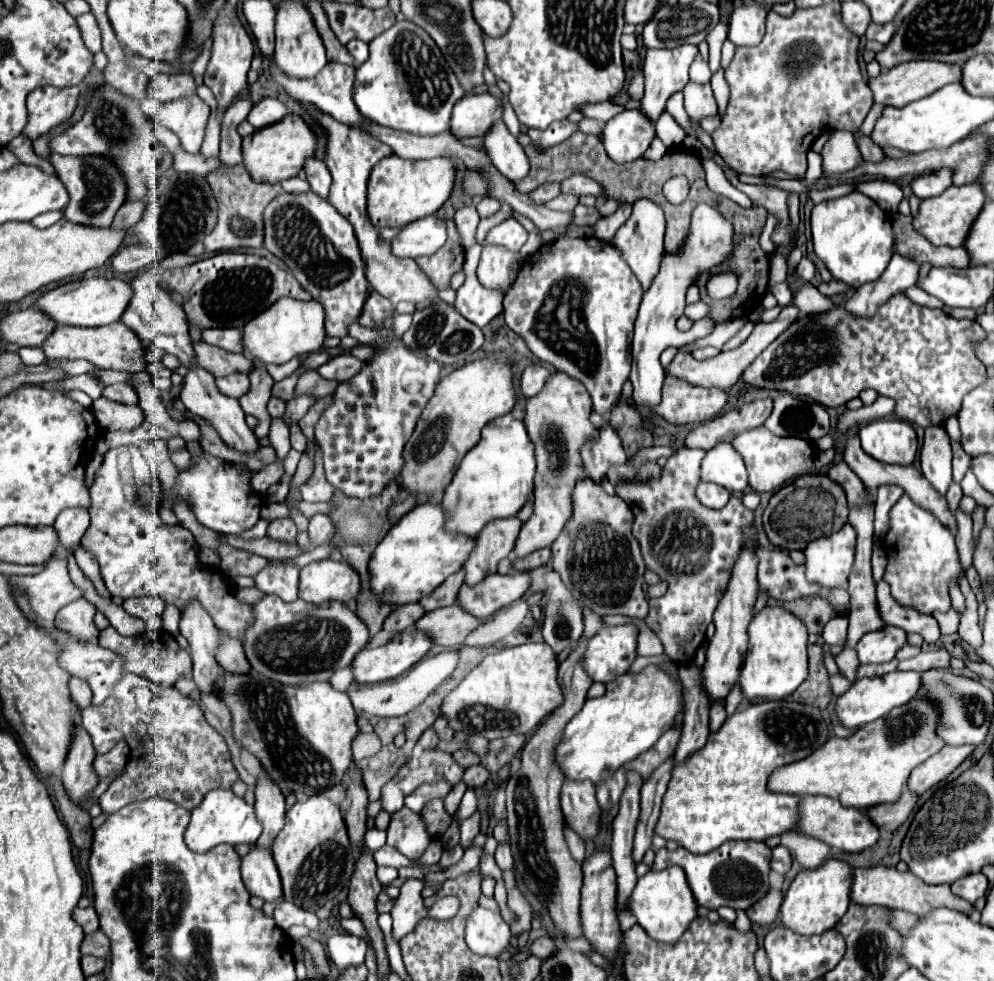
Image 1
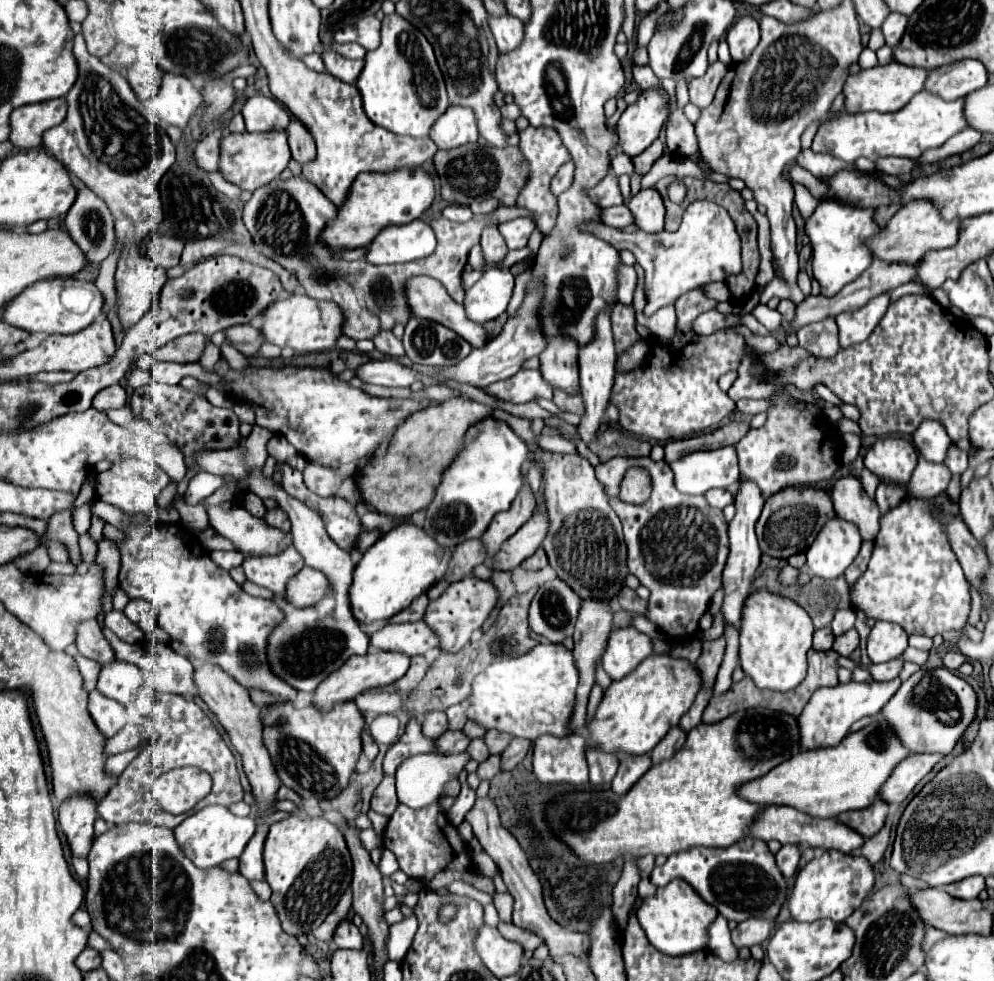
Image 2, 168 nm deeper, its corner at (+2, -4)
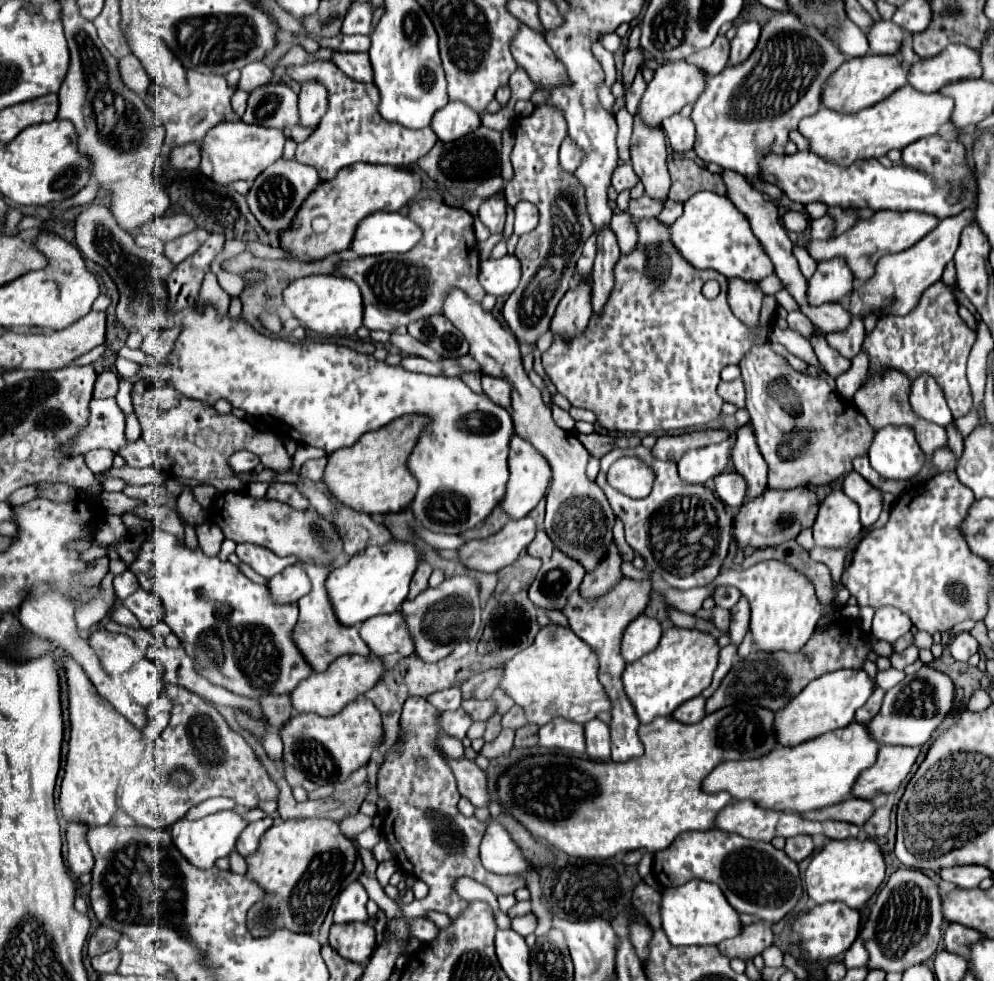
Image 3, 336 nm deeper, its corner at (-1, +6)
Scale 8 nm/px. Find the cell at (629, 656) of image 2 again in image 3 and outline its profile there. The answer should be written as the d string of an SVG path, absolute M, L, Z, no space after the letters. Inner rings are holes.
M645 614L637 616L623 632L621 640L621 656L627 664L639 660L647 652L651 652L661 640L661 624L655 618Z

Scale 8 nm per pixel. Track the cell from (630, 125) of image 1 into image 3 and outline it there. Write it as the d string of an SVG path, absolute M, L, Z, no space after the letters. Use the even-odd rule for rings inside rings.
M671 62L667 66L659 66L655 70L653 80L647 84L647 90L639 102L637 108L637 116L643 120L643 124L647 124L649 128L661 126L661 122L677 112L681 112L681 108L689 102L695 102L699 98L699 94L705 88L705 78L701 78L701 74L697 72L697 68L693 68L687 62Z

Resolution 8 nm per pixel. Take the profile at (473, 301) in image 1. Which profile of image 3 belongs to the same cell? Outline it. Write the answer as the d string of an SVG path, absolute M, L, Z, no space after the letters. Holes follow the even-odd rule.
M503 256L499 260L485 260L479 266L479 282L487 294L499 298L509 296L513 288L517 288L517 280L521 276L521 266L515 256Z

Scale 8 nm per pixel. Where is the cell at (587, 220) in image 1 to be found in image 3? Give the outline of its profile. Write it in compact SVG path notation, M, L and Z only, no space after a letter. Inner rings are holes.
M641 196L637 200L629 200L629 208L627 212L639 222L641 218L651 218L651 216L657 216L663 208L663 202L657 204L657 200L649 200L647 196Z

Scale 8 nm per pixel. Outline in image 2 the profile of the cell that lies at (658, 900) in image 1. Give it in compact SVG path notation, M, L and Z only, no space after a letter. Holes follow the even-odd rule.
M672 880L668 886L658 888L650 898L644 898L636 912L650 944L666 956L684 956L708 948L708 928L716 920L718 910L708 902L702 902L700 894L682 880Z

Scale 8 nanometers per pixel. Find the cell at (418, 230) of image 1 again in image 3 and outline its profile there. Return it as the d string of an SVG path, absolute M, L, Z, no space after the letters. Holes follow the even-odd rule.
M377 212L357 226L351 250L357 256L409 252L423 238L423 230L399 212Z

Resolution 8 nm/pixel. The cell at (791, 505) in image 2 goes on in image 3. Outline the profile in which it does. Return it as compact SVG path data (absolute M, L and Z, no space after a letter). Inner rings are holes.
M767 488L757 500L749 500L749 504L743 504L743 508L737 512L735 540L737 540L739 548L779 546L783 542L795 540L801 530L811 528L817 512L819 512L819 498L809 488L791 488L791 490Z

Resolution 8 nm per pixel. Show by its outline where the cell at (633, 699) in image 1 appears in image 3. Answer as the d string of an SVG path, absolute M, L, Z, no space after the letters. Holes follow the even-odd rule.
M675 626L667 628L659 646L645 654L641 660L627 664L621 676L625 694L631 700L639 722L651 724L657 716L669 718L675 708L699 696L711 684L711 676L717 668L717 658L719 646L715 644L713 636Z

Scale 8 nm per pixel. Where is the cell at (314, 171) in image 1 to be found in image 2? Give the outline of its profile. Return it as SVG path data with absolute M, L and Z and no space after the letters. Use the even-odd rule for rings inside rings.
M296 118L286 128L286 134L288 134L288 146L292 150L294 160L298 160L300 164L306 164L306 162L314 160L314 154L316 154L314 138L300 122L296 122Z

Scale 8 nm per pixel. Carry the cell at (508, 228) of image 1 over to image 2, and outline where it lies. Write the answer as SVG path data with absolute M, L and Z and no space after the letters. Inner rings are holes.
M514 218L514 220L508 220L504 224L498 226L500 228L500 234L504 236L506 244L510 250L520 250L526 246L530 234L534 232L536 224L532 218Z

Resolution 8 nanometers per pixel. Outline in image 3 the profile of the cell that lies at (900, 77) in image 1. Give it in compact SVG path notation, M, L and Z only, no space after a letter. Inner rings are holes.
M867 54L861 58L851 58L845 64L841 64L841 68L837 68L837 72L833 72L833 76L829 78L829 84L825 84L823 106L833 108L837 112L857 112L861 108L873 106L889 98L893 92L907 84L907 76L909 70L897 56Z

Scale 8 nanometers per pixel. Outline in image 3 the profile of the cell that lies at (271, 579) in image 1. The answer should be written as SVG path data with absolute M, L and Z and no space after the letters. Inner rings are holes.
M237 544L237 552L235 554L241 558L241 562L249 564L255 572L259 572L265 578L273 578L283 568L299 562L297 556L281 558L281 556L273 554L271 550L267 550L263 546L255 546L255 544Z

